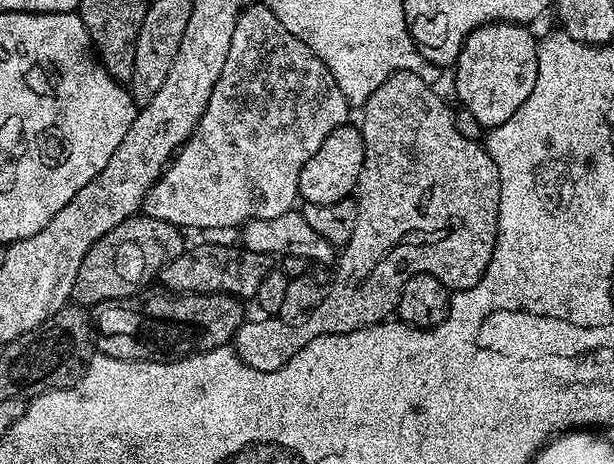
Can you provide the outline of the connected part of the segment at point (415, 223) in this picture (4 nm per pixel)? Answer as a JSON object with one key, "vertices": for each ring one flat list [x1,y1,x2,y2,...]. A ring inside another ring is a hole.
{"vertices":[[393,73,391,77,385,79,382,87,378,87,378,91,374,91,366,99,366,103,362,107,364,122,359,122,358,125,364,140,364,162,360,172,360,184,354,194,354,200,358,207,358,223,354,226,354,235,350,235,350,239,342,247,341,253,344,254,341,255,340,262,338,262,339,257,335,262,335,265,337,264,336,274,332,277,332,286,329,289,327,286,323,290,318,307,314,307,314,311,310,311,310,315,306,319,302,319,296,325,291,325,280,320,279,316,264,315,259,318,261,321,248,319,240,326,234,338,234,352,240,360,246,362,250,367,254,367,254,371,262,371,263,373,278,371,293,355,298,351,302,351,302,347,306,347,306,343,310,343,322,335,354,331,367,325,379,325,381,321,389,320,395,314,396,304,400,298,405,277,412,277,416,273,429,273,437,277,449,291,469,289,479,283,480,277,488,266,488,260,492,258,492,249,496,246,496,228,498,227,498,211,500,210,500,176,498,175,498,167,492,161,492,156,488,154,487,148,480,141,466,139,466,135,458,132,458,127,454,127,453,106,450,107,446,102,440,101,439,95,435,93,436,91,433,86,427,85,425,81,418,79,412,73],[403,237,409,241,409,245,404,249,405,265,400,262,400,240]]}

